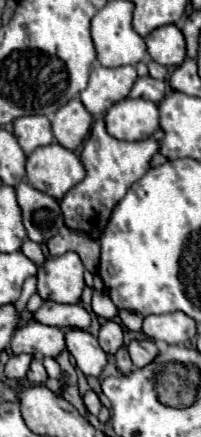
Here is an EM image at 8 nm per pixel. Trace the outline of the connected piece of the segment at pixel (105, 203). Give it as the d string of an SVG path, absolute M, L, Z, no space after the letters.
M98 118L80 154L86 176L60 200L66 226L74 232L84 232L94 240L100 238L114 206L124 198L126 190L150 170L150 160L158 150L160 142L156 142L154 138L148 138L148 142L144 142L144 150L142 142L120 142L112 138L104 128L104 120Z

